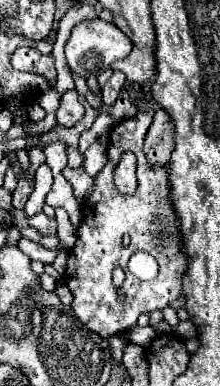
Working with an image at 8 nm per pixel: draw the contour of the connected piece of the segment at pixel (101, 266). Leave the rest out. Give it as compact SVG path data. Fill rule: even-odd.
M146 98L144 112L138 112L134 118L126 118L112 128L108 144L108 162L104 170L94 178L94 188L90 196L82 202L84 220L78 226L78 240L68 252L64 278L74 294L72 310L82 320L82 324L86 324L92 332L100 334L102 338L128 332L132 326L136 326L140 314L164 310L182 296L182 278L186 274L188 260L180 242L180 218L176 216L170 198L168 168L160 164L152 166L142 152L142 144L152 124L152 118L154 100ZM126 150L134 152L138 158L138 188L132 196L118 192L118 188L114 186L114 170ZM160 184L164 184L164 196ZM124 236L130 238L130 244L126 248L122 246ZM138 250L152 254L158 262L158 276L150 282L138 280L128 270L128 260ZM114 266L120 266L126 272L126 280L120 286L120 290L126 294L124 304L118 302L118 288L112 282Z

